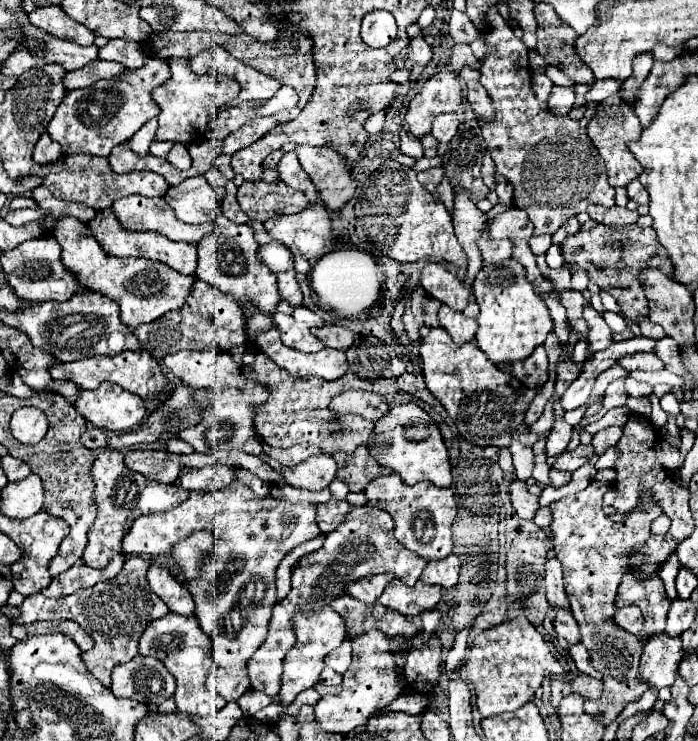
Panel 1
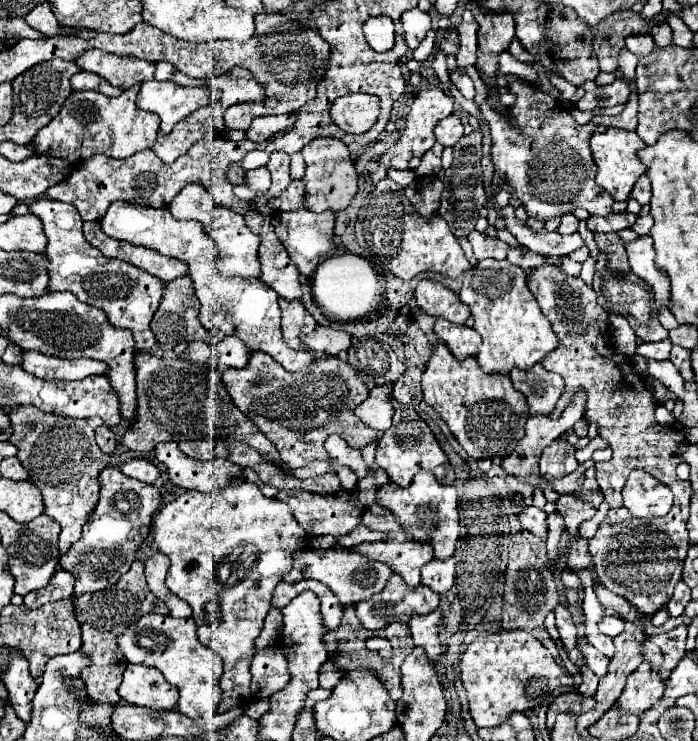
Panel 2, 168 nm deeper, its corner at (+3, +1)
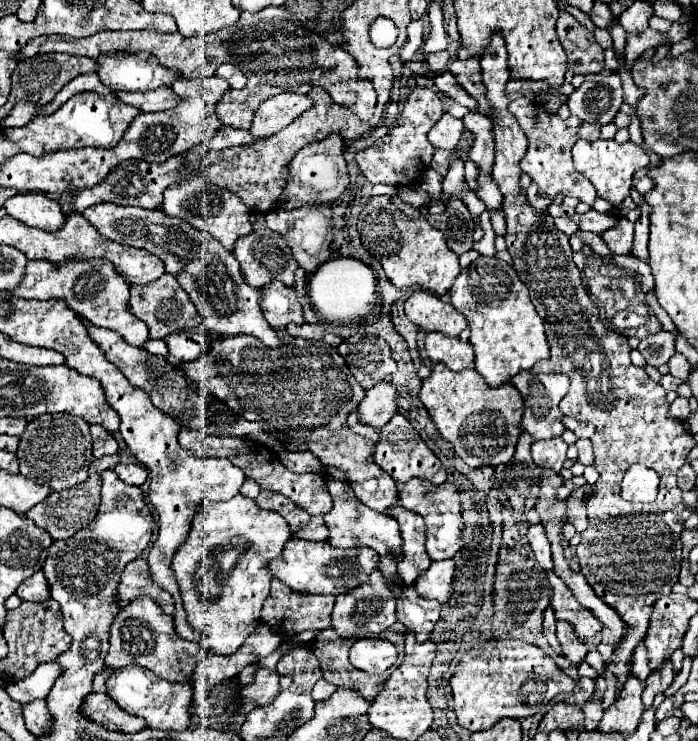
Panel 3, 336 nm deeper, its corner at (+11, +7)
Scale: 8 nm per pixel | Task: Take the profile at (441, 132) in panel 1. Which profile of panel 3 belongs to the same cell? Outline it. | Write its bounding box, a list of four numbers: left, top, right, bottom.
[429,112,463,150]

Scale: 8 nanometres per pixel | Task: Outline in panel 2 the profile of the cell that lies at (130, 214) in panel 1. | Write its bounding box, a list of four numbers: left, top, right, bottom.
[101,200,315,372]

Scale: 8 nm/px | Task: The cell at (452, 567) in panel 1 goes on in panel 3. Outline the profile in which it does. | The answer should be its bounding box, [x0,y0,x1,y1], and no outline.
[413,560,457,604]

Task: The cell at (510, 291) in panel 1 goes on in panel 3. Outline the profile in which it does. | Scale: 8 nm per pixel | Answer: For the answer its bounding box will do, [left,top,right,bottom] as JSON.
[451,256,549,388]

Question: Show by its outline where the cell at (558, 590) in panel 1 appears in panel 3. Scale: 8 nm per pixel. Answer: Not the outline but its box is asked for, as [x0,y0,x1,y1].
[557,622,587,664]

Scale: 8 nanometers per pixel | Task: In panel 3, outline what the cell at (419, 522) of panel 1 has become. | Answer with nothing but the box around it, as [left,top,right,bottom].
[401,478,463,560]

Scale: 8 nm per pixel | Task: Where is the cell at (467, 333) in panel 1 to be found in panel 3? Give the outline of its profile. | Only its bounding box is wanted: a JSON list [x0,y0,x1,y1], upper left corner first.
[425,334,475,372]

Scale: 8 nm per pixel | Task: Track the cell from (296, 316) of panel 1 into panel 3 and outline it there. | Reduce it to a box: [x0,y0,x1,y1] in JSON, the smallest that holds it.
[261,280,303,330]

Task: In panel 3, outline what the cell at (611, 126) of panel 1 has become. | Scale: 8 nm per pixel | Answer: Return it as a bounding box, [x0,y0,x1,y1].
[573,140,649,206]

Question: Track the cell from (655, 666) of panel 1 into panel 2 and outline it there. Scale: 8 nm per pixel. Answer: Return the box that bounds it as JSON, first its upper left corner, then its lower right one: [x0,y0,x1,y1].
[619,662,665,714]

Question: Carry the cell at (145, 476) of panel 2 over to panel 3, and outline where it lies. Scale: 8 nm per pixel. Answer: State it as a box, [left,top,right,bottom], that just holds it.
[115,464,149,486]

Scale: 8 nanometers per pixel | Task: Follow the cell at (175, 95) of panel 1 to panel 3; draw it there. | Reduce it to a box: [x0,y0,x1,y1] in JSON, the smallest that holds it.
[115,88,177,112]

